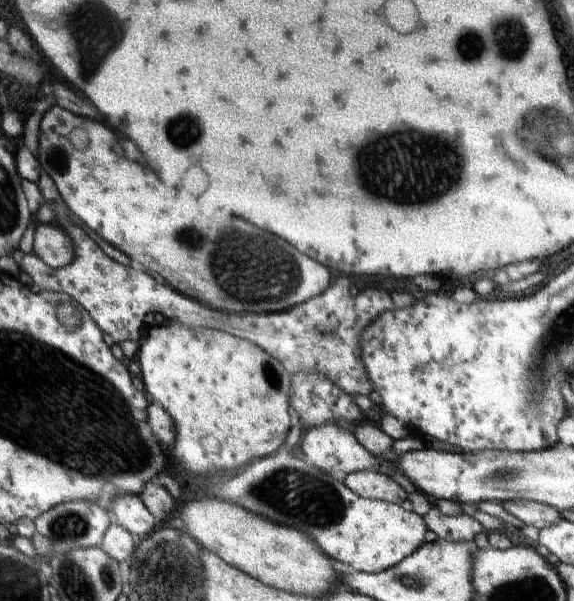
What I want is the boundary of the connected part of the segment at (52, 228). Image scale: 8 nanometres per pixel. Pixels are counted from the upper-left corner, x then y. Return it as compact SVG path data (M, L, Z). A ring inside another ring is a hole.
M58 223L35 227L33 254L48 267L58 269L74 261L74 243L70 235Z

